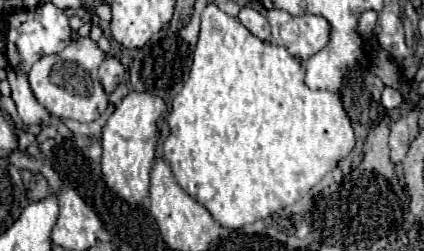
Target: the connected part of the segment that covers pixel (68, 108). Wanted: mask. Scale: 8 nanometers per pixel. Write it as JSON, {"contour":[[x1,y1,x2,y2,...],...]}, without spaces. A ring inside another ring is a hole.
{"contour":[[84,36,72,40,60,54,40,58,28,72,28,82,36,100,58,118,72,118,78,122,96,120,108,106,108,96,98,80,98,66,104,56,98,42]]}

